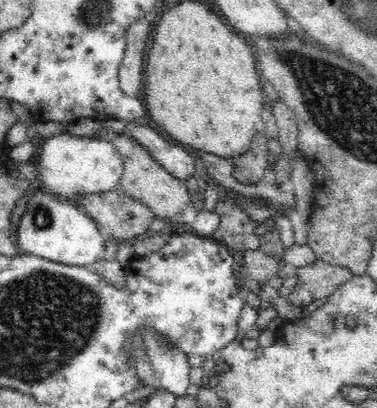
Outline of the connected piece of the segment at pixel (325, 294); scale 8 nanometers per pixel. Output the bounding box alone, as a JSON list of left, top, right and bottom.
[288,258,354,308]

